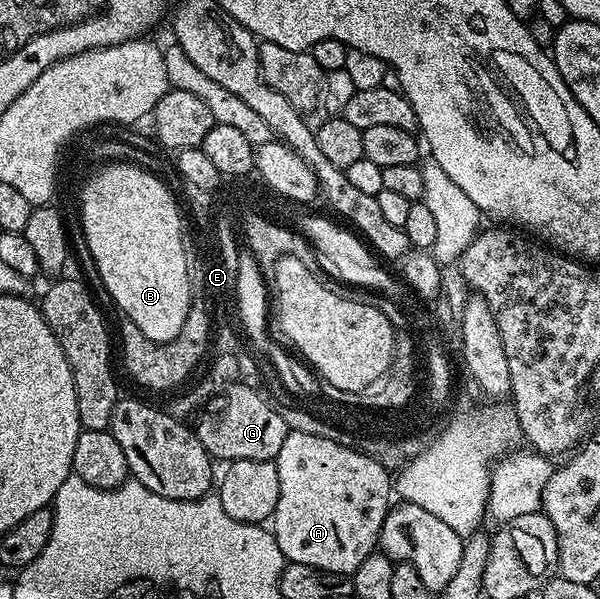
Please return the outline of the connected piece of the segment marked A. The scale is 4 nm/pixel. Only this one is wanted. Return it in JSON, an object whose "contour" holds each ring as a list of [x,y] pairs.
{"contour":[[[291,431],[282,440],[282,448],[274,461],[278,468],[278,508],[272,513],[270,529],[285,559],[335,574],[355,574],[362,560],[377,549],[380,541],[380,529],[394,498],[390,470],[356,446],[298,431]]]}

